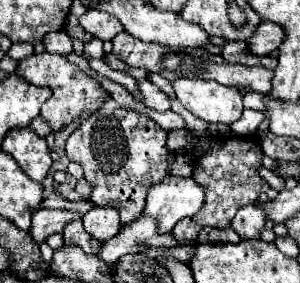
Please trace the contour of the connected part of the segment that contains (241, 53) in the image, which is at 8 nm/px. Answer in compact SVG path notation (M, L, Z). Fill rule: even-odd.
M228 42L222 46L222 58L230 64L246 64L246 66L264 66L274 70L278 60L272 56L254 56L248 52L246 42Z

